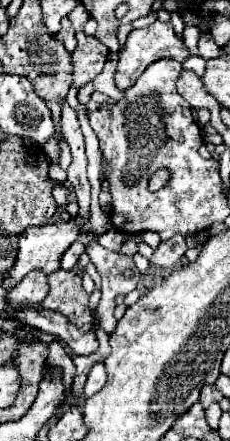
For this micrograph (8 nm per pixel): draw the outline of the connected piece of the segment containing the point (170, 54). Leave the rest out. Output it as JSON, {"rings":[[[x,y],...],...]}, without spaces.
{"rings":[[[156,20],[156,22],[152,22],[150,26],[140,28],[140,30],[132,30],[132,32],[128,34],[128,38],[126,38],[124,48],[122,48],[118,54],[120,54],[120,60],[118,60],[118,68],[116,68],[114,80],[116,80],[116,86],[118,86],[120,90],[124,90],[126,86],[130,86],[130,84],[146,70],[146,66],[152,64],[154,60],[174,58],[174,60],[178,60],[178,62],[184,62],[184,60],[190,56],[190,52],[188,52],[188,48],[184,46],[182,38],[178,38],[178,34],[174,32],[172,22],[162,22],[162,20]]]}

